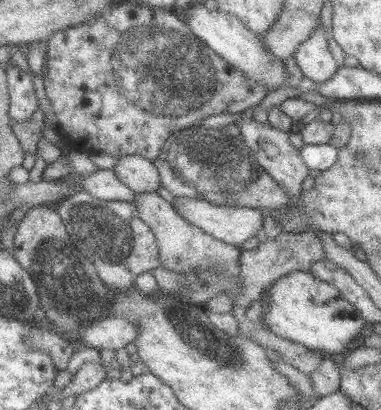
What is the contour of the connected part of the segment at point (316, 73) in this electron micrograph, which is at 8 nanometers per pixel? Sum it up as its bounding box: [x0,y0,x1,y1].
[293,25,339,84]

